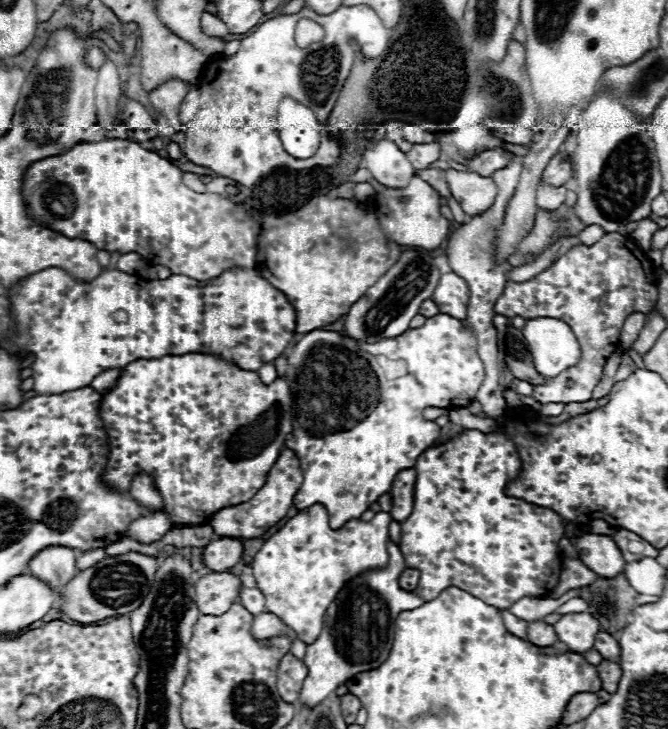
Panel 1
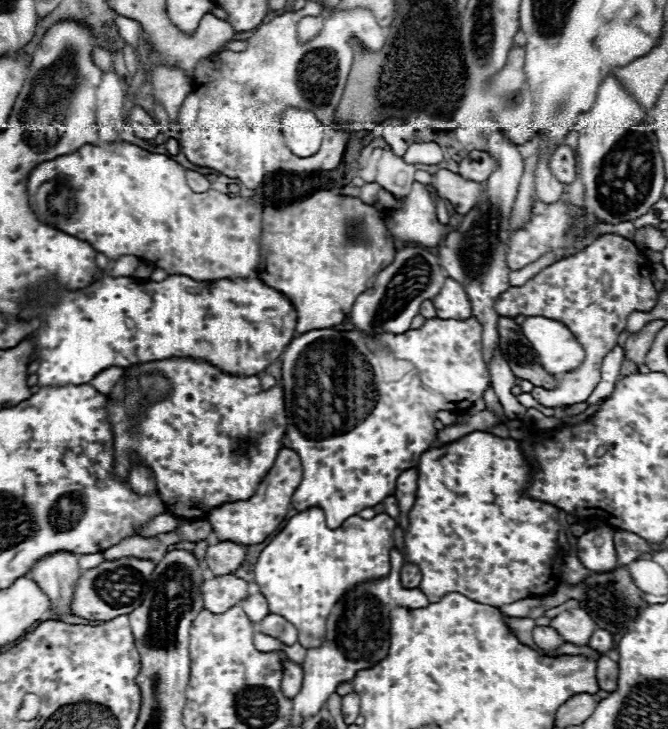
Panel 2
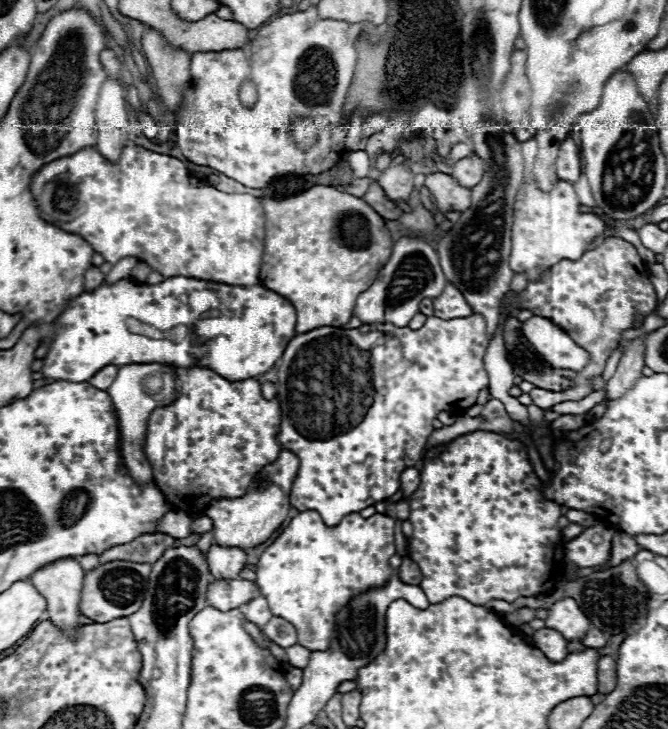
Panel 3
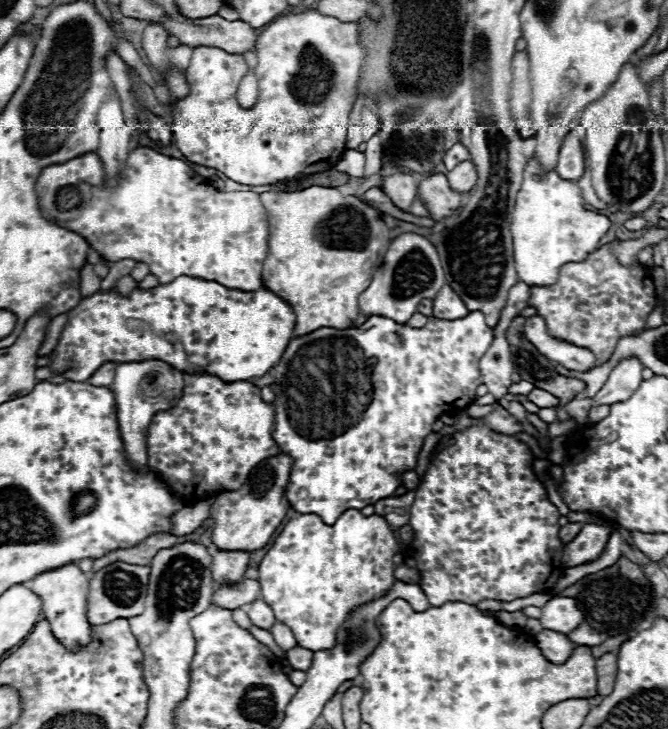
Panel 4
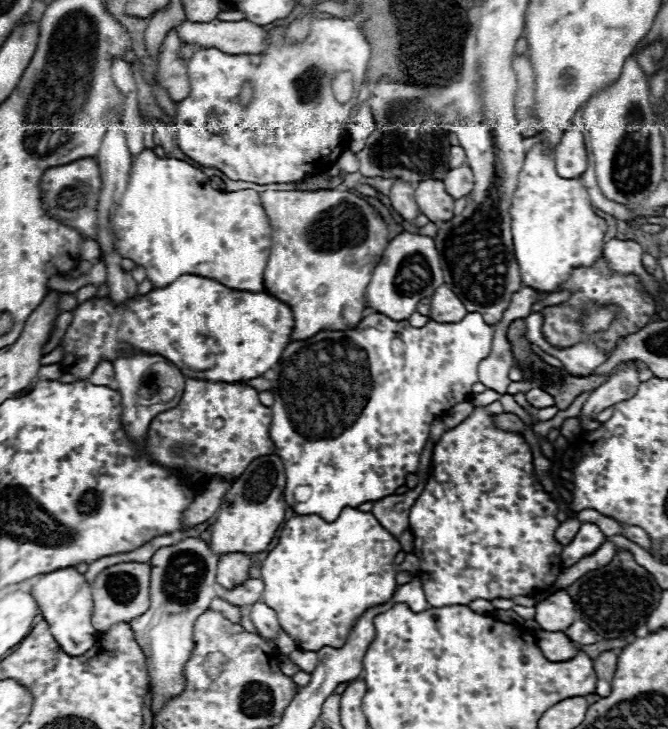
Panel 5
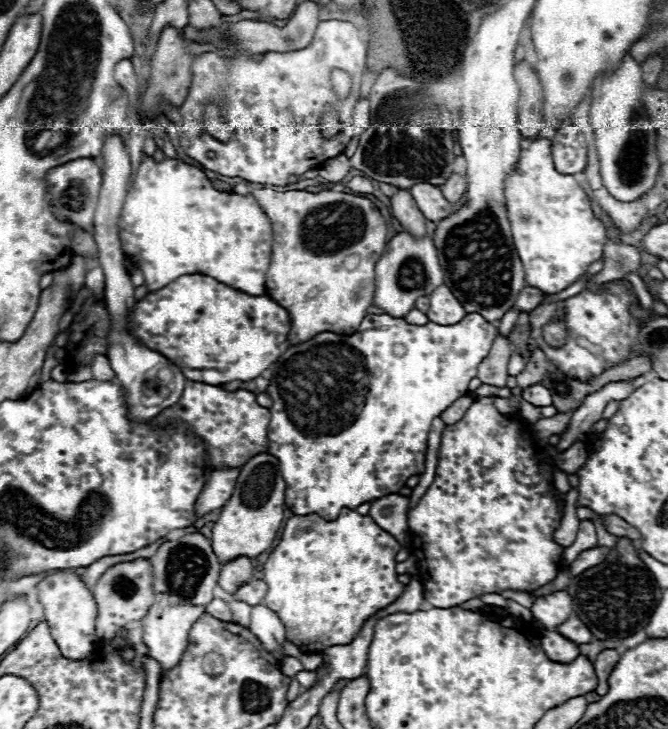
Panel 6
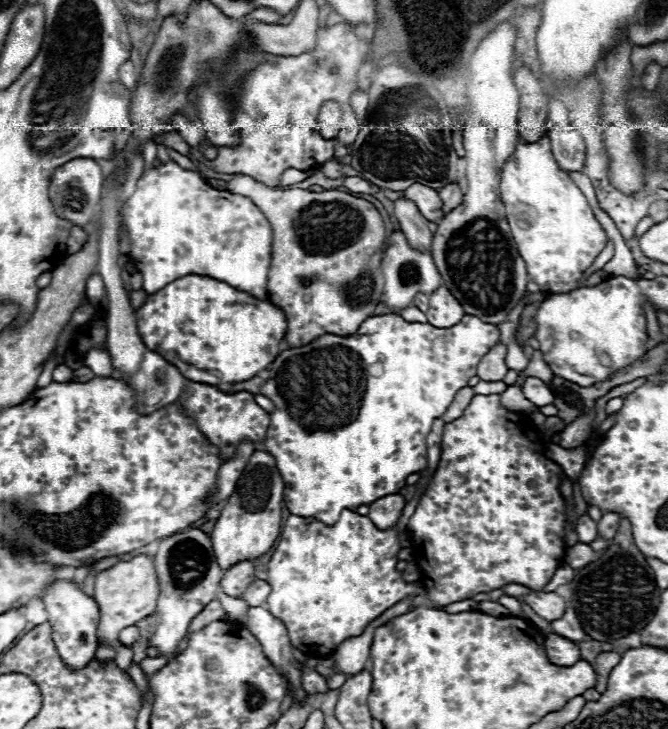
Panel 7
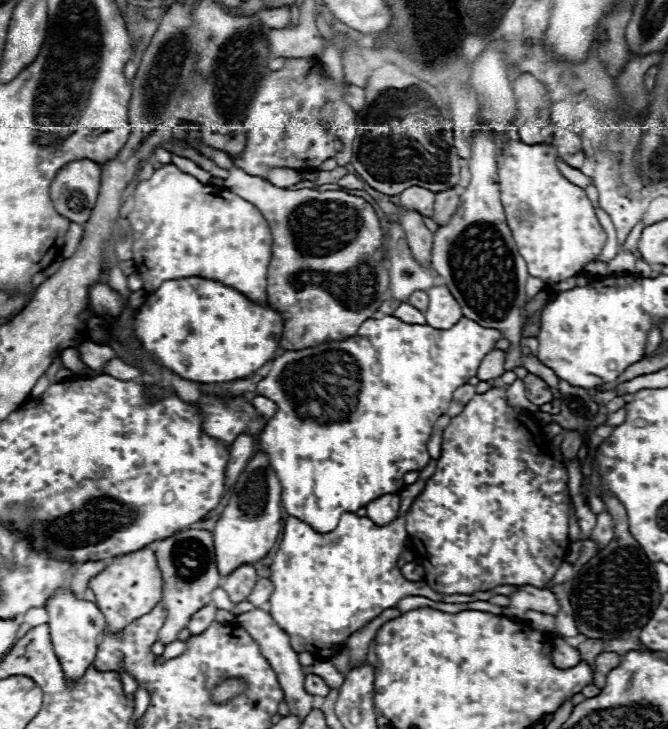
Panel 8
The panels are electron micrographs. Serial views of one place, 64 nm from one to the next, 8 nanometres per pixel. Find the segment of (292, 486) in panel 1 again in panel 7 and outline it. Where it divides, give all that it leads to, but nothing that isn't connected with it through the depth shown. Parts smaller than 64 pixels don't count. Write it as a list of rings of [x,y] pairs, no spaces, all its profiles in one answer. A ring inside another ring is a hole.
[[[254,452],[244,468],[234,494],[228,498],[216,526],[210,534],[216,560],[222,570],[228,570],[240,560],[256,560],[266,554],[280,534],[282,524],[284,482],[276,470],[276,462],[268,452]]]

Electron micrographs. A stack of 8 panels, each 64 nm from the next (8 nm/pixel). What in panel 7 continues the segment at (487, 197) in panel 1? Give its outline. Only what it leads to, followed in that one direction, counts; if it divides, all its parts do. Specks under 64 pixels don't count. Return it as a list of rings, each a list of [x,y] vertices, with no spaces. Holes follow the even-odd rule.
[[[412,184],[412,188],[404,190],[404,198],[412,200],[428,220],[436,222],[438,218],[442,218],[442,210],[440,210],[442,202],[434,188],[428,188],[424,184]]]

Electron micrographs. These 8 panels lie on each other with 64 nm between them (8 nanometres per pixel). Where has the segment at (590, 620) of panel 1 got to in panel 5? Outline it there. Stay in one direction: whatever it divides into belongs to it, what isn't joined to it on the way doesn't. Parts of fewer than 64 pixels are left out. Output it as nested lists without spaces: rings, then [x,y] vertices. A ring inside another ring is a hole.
[[[558,590],[536,604],[536,620],[548,632],[562,632],[576,620],[572,598],[566,590]]]

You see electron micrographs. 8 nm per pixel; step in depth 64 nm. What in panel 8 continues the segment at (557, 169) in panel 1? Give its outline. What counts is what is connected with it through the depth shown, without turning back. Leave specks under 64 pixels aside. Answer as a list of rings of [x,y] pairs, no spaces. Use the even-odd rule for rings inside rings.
[[[554,128],[554,148],[558,152],[558,156],[572,168],[580,168],[586,160],[584,150],[582,150],[582,142],[580,136],[564,130],[564,128]]]

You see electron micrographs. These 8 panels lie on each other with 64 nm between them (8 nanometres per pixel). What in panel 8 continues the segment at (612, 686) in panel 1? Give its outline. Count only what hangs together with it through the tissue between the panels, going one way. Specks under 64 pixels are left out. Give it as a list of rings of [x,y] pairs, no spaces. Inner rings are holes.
[[[602,652],[602,654],[596,658],[596,664],[594,664],[594,684],[596,684],[598,688],[604,686],[604,682],[606,682],[604,676],[606,676],[610,670],[614,670],[614,668],[620,664],[620,660],[622,660],[622,656],[618,656],[616,652]]]

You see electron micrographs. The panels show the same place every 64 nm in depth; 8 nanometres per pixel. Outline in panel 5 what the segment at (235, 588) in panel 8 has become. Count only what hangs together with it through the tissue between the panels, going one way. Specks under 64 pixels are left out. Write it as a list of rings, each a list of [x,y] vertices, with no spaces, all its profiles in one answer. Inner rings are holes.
[[[240,552],[238,554],[224,554],[224,556],[220,556],[220,562],[218,562],[216,580],[226,590],[232,590],[250,578],[248,570],[250,570],[250,556],[248,554],[240,554]]]

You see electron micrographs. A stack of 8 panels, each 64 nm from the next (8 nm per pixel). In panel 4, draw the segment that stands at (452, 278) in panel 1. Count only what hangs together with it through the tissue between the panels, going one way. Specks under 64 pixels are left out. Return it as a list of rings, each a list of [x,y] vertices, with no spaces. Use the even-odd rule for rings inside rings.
[[[444,286],[434,298],[434,318],[440,320],[458,320],[468,314],[468,308],[460,300],[460,296],[450,288]]]

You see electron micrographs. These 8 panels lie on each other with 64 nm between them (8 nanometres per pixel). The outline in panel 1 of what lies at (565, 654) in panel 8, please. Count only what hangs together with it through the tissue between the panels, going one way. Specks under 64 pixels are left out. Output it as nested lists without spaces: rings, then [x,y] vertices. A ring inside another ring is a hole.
[[[530,622],[528,638],[536,646],[552,646],[558,642],[554,628],[550,624],[544,624],[544,622]]]

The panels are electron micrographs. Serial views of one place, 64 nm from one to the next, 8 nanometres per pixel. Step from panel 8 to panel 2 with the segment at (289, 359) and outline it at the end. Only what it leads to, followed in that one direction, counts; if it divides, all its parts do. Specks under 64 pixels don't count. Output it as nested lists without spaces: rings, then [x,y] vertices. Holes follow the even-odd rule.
[[[472,316],[472,318],[466,318],[466,320],[430,318],[418,330],[408,330],[408,332],[402,332],[402,334],[384,332],[384,334],[378,334],[374,338],[368,338],[360,330],[338,332],[334,328],[310,330],[310,332],[300,334],[298,338],[294,338],[280,356],[280,362],[282,362],[280,386],[284,390],[284,404],[286,404],[286,416],[288,416],[288,426],[286,426],[286,434],[282,438],[282,444],[284,444],[284,448],[290,448],[290,450],[298,452],[300,460],[302,460],[302,482],[300,482],[300,486],[296,488],[296,492],[292,496],[292,506],[298,512],[302,512],[306,508],[320,508],[320,510],[324,510],[328,526],[338,528],[348,516],[354,516],[354,514],[362,512],[364,508],[376,506],[386,496],[392,496],[394,490],[396,490],[396,478],[404,470],[416,468],[422,452],[426,452],[430,448],[430,438],[432,438],[432,442],[436,440],[436,432],[438,432],[434,428],[436,412],[440,412],[440,410],[468,410],[484,394],[484,390],[488,388],[490,376],[488,376],[486,362],[482,360],[480,336],[482,336],[482,324]],[[342,388],[344,388],[344,402],[346,402],[346,408],[348,408],[346,412],[342,410]]]

